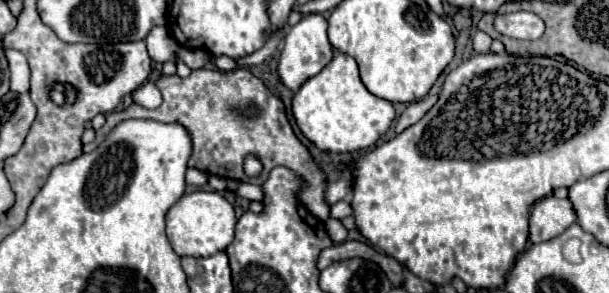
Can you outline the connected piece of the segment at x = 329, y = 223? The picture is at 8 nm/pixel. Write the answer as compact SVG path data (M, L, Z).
M328 218L326 220L326 230L328 230L328 236L332 238L334 244L344 242L346 236L348 236L348 230L342 226L342 222L340 220L334 220L334 218Z

